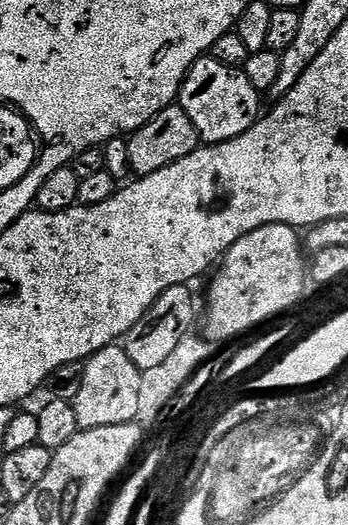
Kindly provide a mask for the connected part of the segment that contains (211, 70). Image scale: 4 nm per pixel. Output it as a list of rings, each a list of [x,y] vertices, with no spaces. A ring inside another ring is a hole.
[[[203,56],[186,71],[182,91],[179,92],[176,102],[184,112],[188,112],[188,120],[196,124],[199,139],[203,143],[213,144],[236,140],[236,136],[244,136],[244,132],[252,128],[263,109],[258,98],[261,98],[260,91],[252,88],[245,69],[228,68],[228,64],[220,64],[220,60]]]

